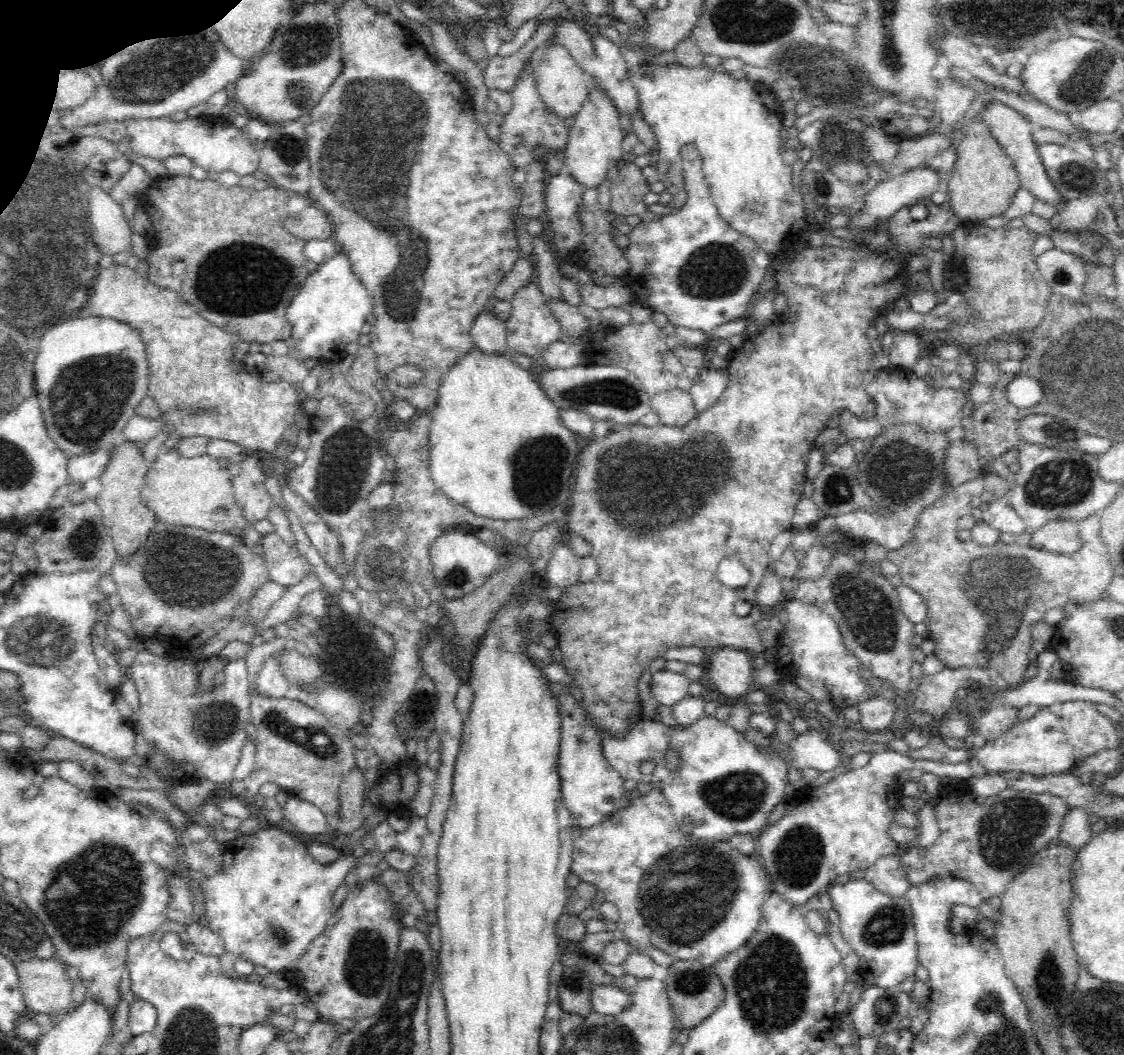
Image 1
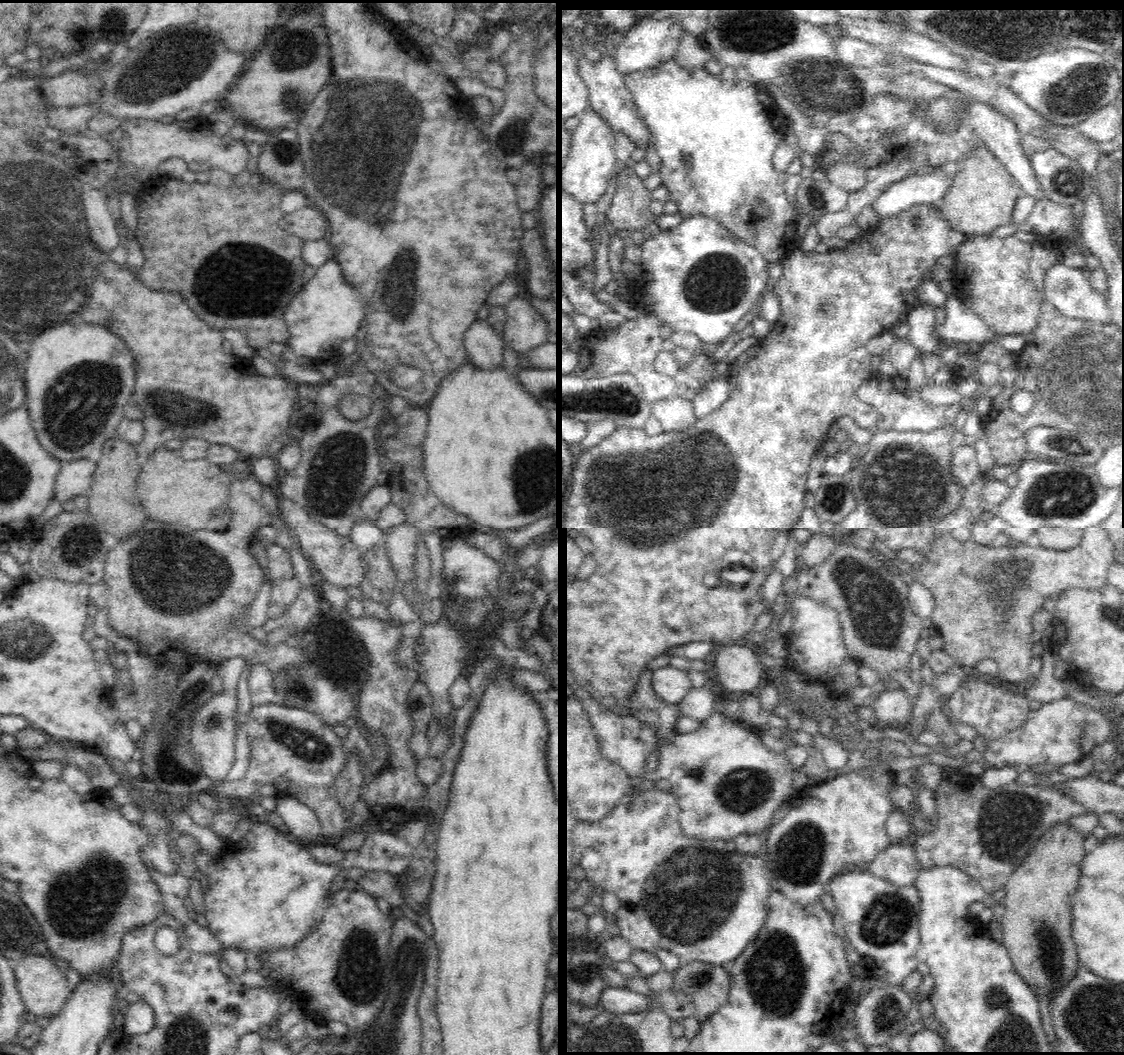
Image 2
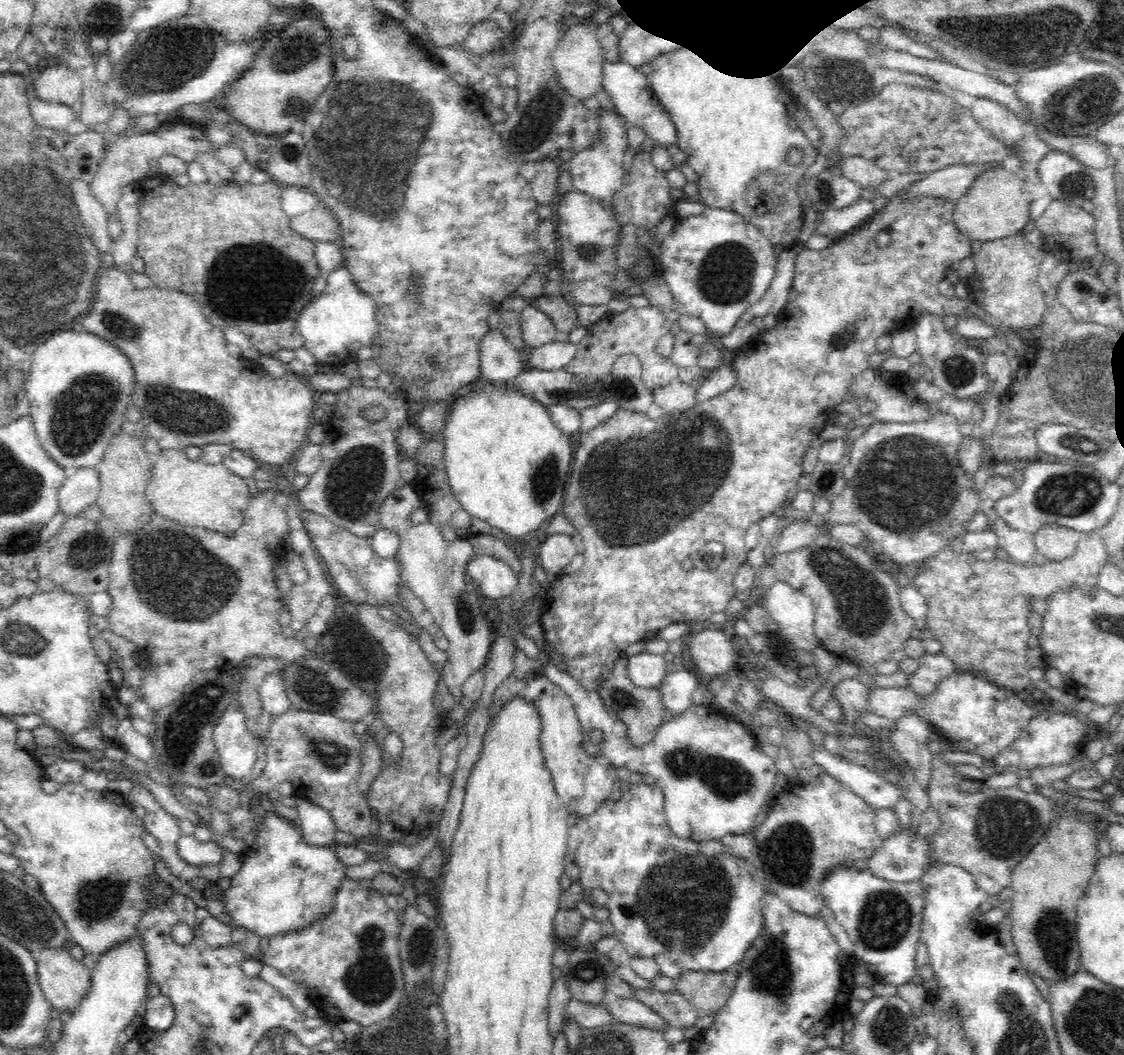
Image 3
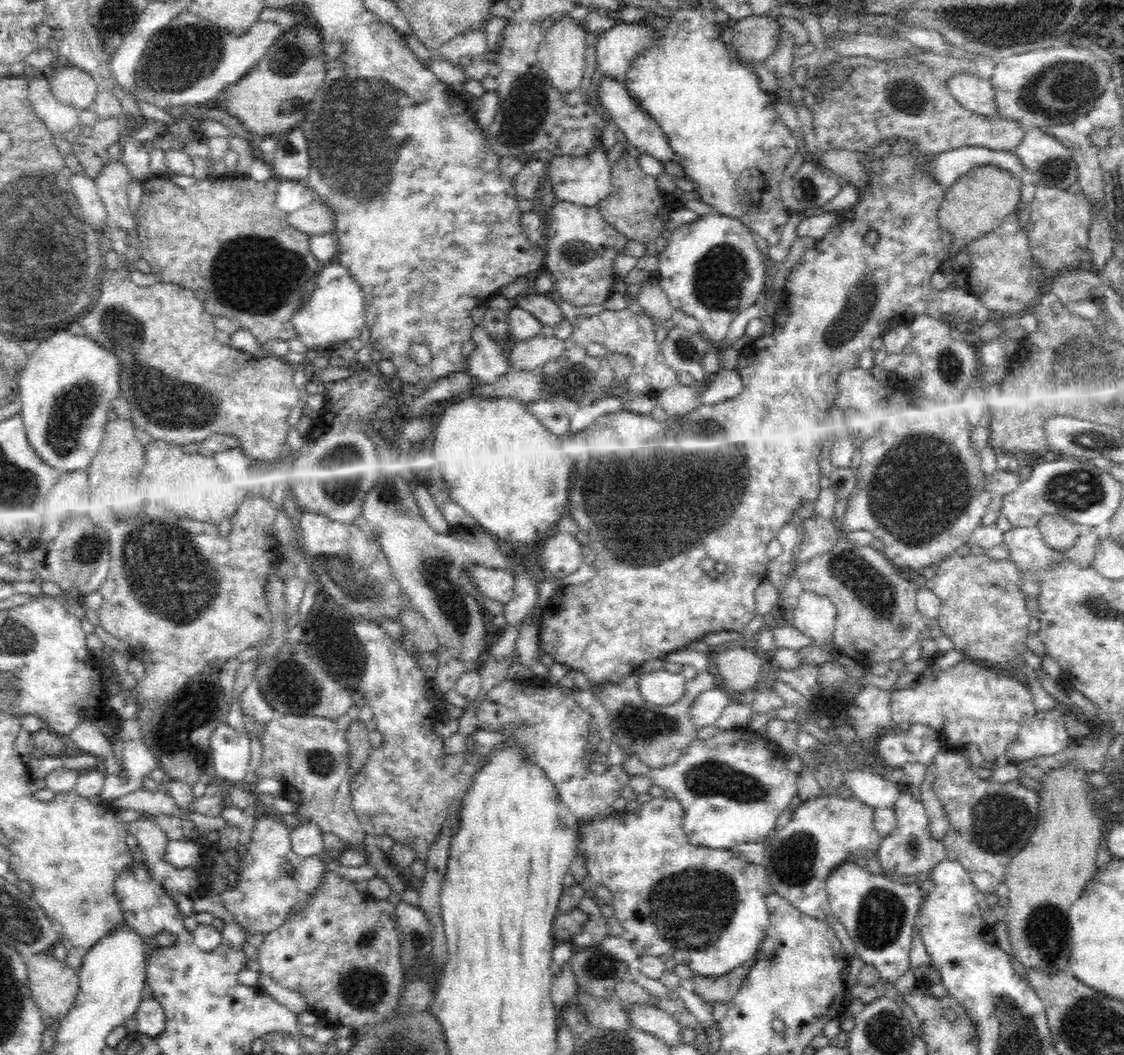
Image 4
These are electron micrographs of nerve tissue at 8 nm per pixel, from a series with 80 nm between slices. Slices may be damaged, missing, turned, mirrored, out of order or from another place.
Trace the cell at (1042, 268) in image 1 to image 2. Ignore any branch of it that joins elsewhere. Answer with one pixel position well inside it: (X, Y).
(1069, 289)

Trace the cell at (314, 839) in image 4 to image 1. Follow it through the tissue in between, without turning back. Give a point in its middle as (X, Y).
(307, 819)

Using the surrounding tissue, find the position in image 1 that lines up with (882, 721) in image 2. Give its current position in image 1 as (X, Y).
(878, 725)

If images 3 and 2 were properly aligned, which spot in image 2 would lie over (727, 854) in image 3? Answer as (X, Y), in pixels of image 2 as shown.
(739, 855)

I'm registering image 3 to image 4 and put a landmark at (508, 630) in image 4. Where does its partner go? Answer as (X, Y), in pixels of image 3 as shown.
(510, 624)

